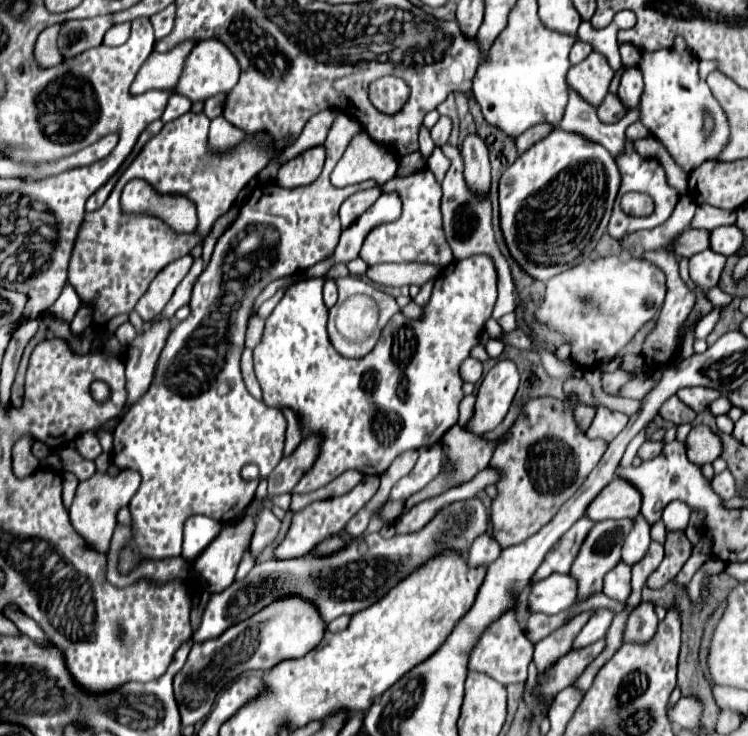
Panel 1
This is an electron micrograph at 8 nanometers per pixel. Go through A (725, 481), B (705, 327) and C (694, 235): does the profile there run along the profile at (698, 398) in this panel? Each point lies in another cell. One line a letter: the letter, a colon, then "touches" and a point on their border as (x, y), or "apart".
A: apart
B: apart
C: apart

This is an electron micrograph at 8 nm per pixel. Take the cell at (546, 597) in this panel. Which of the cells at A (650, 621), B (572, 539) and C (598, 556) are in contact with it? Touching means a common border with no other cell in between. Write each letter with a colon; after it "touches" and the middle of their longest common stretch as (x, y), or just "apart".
A: apart
B: touches (548, 576)
C: touches (575, 586)

